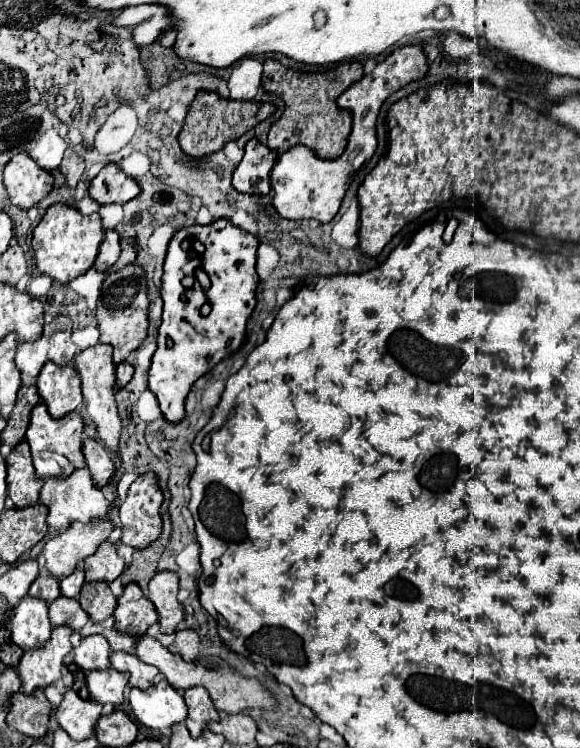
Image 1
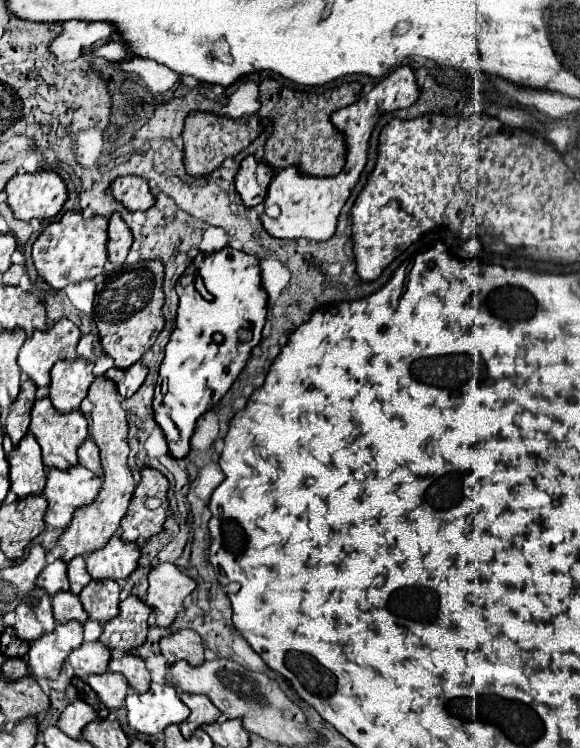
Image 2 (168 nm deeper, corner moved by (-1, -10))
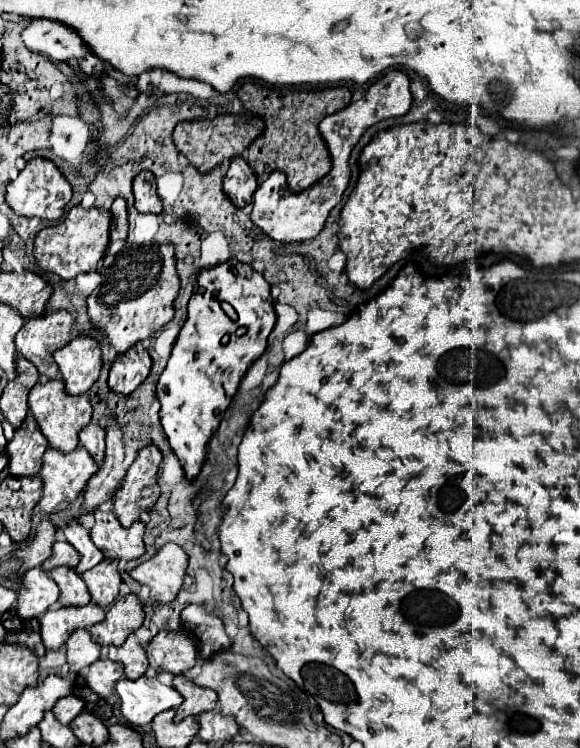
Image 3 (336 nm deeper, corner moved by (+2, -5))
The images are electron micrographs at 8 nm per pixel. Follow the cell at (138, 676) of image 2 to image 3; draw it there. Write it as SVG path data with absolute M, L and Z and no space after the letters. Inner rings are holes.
M134 633L126 639L126 643L122 647L114 647L112 645L108 657L112 661L120 661L124 665L124 673L126 673L128 679L138 679L146 671L146 667L148 667L146 653L144 653L144 649L138 643Z

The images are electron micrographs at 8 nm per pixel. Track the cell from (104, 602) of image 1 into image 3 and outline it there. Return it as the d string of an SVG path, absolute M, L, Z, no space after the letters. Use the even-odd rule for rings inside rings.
M104 559L102 563L98 563L98 567L92 567L82 575L82 579L90 589L92 603L100 607L108 607L116 601L122 583L116 567L118 567L116 559Z

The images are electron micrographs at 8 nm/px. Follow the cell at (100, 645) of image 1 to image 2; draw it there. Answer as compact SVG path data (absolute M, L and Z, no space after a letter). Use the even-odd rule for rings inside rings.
M101 642L81 644L81 648L69 654L69 664L73 666L75 676L79 678L85 678L91 674L103 674L107 670L109 660L111 660L111 652Z

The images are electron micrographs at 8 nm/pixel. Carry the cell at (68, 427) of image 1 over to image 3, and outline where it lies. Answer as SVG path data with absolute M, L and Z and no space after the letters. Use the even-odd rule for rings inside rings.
M60 379L42 381L42 383L38 381L28 395L28 405L40 425L40 431L44 433L48 443L58 451L74 451L78 447L80 429L84 429L92 419L92 405L88 395L66 393L66 387Z

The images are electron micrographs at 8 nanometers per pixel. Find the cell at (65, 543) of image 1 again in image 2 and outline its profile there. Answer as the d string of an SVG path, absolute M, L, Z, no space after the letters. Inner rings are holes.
M95 376L87 398L93 404L91 438L101 450L101 464L103 464L105 474L103 474L103 488L95 500L95 504L77 510L71 520L71 526L59 538L59 546L65 550L59 556L59 560L65 564L69 564L69 560L73 560L73 556L89 558L89 554L93 554L97 548L103 548L109 542L109 538L119 530L119 522L125 516L129 500L135 490L135 480L127 466L127 456L129 456L127 420L125 420L125 410L121 408L121 402L119 402L121 396L117 392L117 386L105 376Z

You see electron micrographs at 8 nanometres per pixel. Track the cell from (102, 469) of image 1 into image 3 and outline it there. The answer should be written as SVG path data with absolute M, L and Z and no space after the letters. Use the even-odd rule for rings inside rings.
M90 423L80 431L80 443L82 443L82 447L88 449L88 453L94 457L96 463L100 463L104 459L104 449L106 449L104 435L106 435L106 431L98 423Z

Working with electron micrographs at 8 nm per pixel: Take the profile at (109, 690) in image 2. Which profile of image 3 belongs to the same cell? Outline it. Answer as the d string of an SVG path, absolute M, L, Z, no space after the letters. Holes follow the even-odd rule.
M108 657L106 659L98 659L96 663L92 663L86 671L86 681L88 681L88 687L98 693L100 697L110 697L112 691L114 691L114 685L118 679L124 677L124 671L122 671L122 665L118 661L110 661Z

